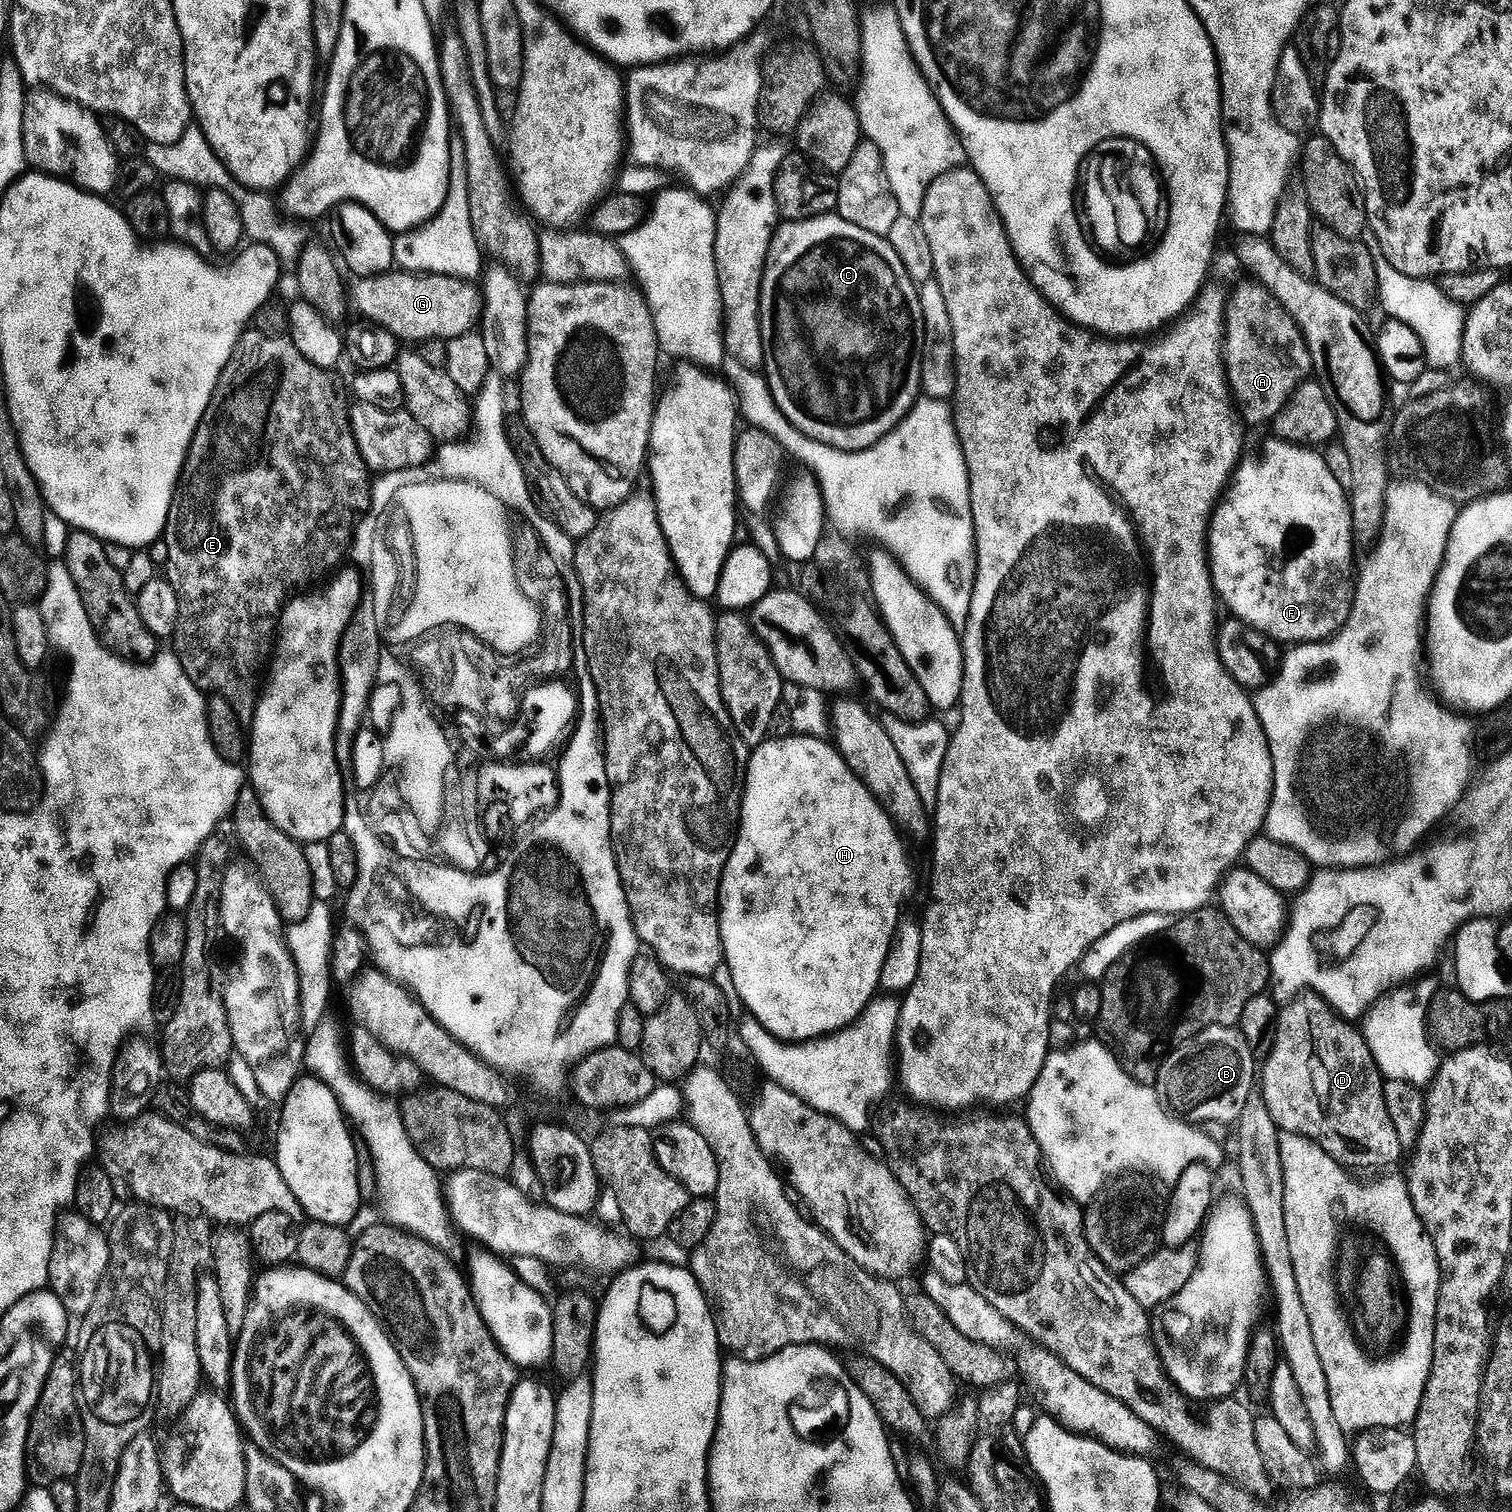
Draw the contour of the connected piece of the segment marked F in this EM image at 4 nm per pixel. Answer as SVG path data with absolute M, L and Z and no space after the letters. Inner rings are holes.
M1273 438L1264 448L1264 457L1253 463L1245 461L1230 484L1237 493L1232 516L1240 516L1240 520L1232 520L1232 532L1240 532L1244 540L1232 552L1232 568L1240 568L1240 580L1232 580L1232 602L1226 606L1227 611L1249 629L1257 628L1287 646L1331 640L1346 626L1356 601L1357 577L1354 562L1348 558L1348 516L1352 513L1352 501L1345 485L1344 488L1340 485L1331 466L1316 452L1319 451L1308 446ZM1280 560L1292 560L1288 564L1288 576L1268 576L1268 564L1280 564Z

